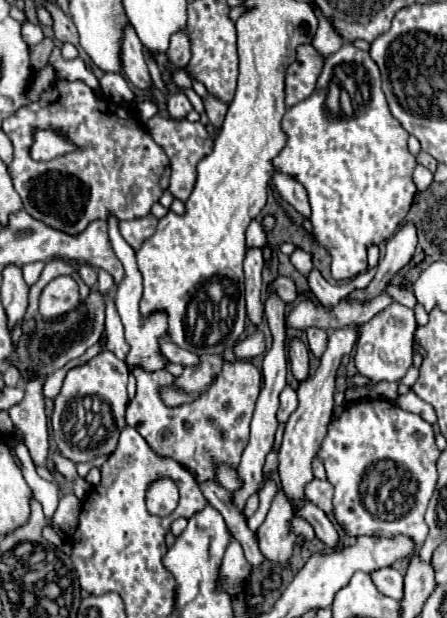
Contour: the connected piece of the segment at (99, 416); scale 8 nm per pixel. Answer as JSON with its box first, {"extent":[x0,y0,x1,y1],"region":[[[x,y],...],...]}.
{"extent":[51,350,127,464],"region":[[[101,350],[89,362],[67,372],[61,392],[53,400],[51,414],[51,436],[61,456],[69,458],[73,464],[81,464],[91,462],[97,456],[109,456],[117,450],[119,432],[127,426],[127,376],[127,364],[119,360],[111,350]]]}

